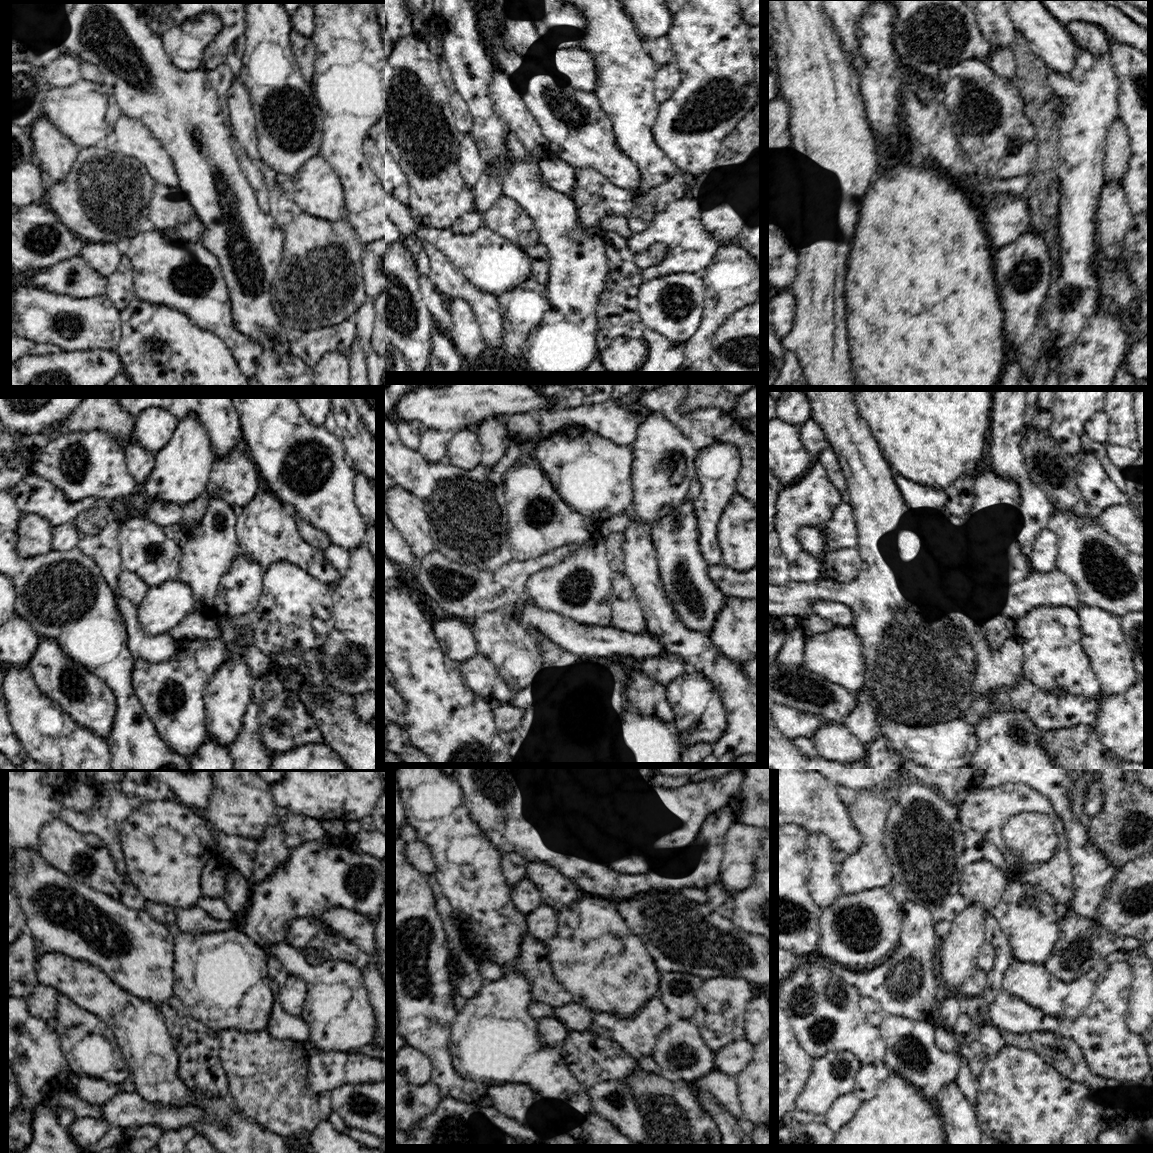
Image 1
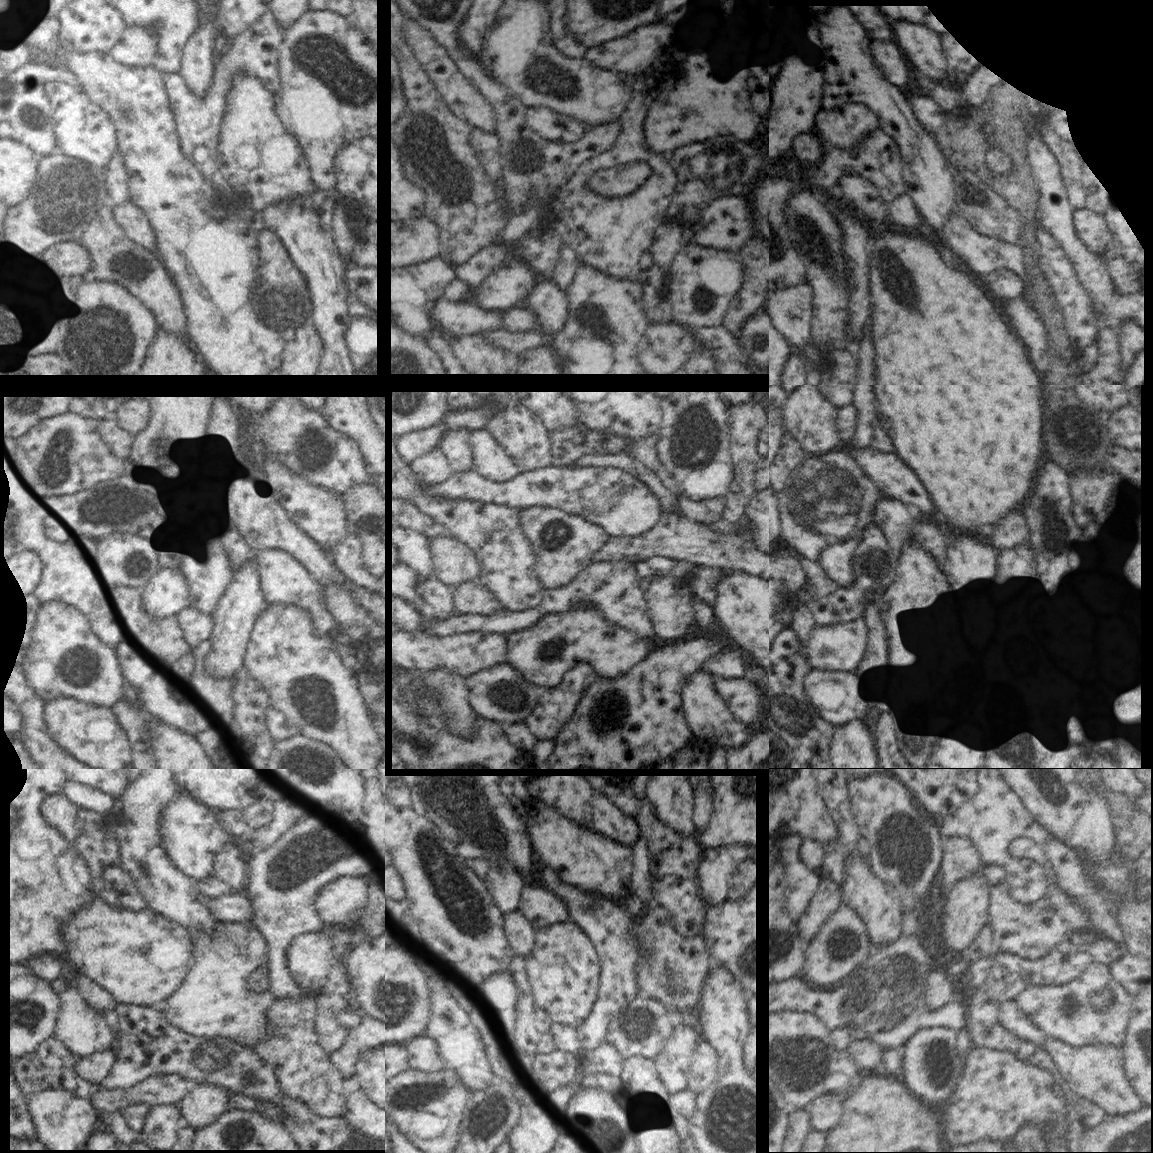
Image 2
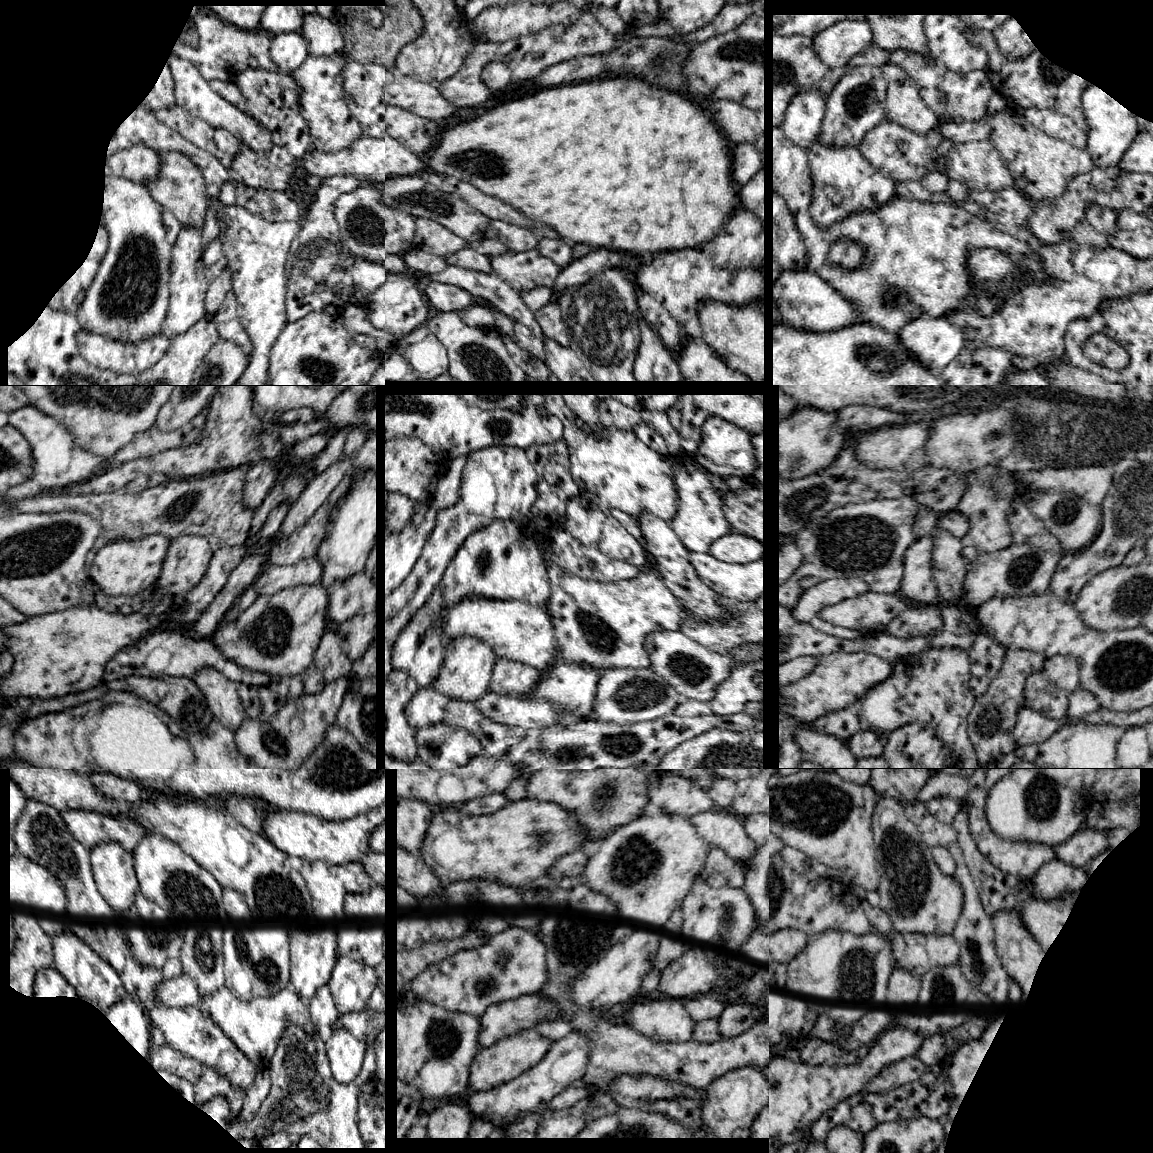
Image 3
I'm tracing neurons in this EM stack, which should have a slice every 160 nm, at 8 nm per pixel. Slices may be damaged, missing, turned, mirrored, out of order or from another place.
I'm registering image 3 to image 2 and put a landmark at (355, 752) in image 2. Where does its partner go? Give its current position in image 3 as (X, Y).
(640, 810)

